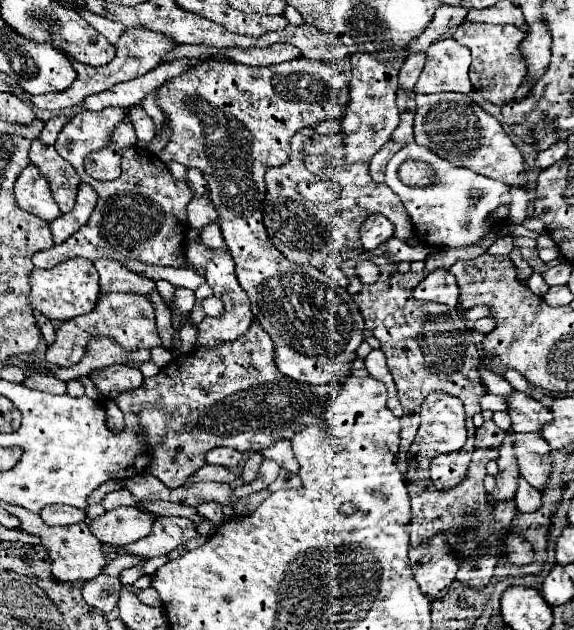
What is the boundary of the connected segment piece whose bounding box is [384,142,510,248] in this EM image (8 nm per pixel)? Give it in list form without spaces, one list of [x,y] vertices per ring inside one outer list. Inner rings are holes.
[[[416,142],[406,144],[400,152],[396,152],[392,156],[392,160],[386,166],[386,180],[384,182],[392,188],[392,192],[396,192],[400,196],[406,212],[412,218],[412,224],[414,224],[418,240],[422,244],[430,246],[430,248],[434,248],[434,246],[460,248],[460,246],[478,244],[490,232],[486,228],[488,218],[496,212],[498,206],[508,206],[510,204],[510,188],[502,186],[502,182],[490,182],[490,178],[480,176],[480,174],[476,174],[476,172],[472,172],[468,168],[452,166],[448,160],[440,158],[438,154],[430,152],[428,148],[424,148],[424,146],[416,144]],[[408,158],[426,160],[428,164],[432,164],[440,182],[436,186],[428,186],[428,188],[404,186],[400,182],[400,178],[398,178],[398,166]],[[472,188],[478,188],[482,192],[482,196],[478,198],[478,206],[474,206],[474,208],[472,208],[470,196],[468,196],[468,192]]]

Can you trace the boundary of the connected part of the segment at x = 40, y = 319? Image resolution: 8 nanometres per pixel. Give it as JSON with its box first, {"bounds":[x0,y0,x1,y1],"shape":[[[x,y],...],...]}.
{"bounds":[34,312,54,346],"shape":[[[34,312],[34,316],[36,316],[36,322],[38,322],[38,326],[40,326],[40,332],[42,332],[42,336],[44,336],[46,346],[50,346],[50,344],[54,342],[54,326],[52,326],[52,322],[50,322],[46,316],[42,316],[40,312]]]}

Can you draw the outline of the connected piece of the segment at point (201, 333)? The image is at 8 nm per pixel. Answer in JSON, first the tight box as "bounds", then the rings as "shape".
{"bounds":[186,238,252,348],"shape":[[[200,238],[192,240],[186,246],[186,258],[194,264],[194,268],[204,266],[206,268],[206,282],[212,286],[214,296],[218,296],[224,302],[224,312],[216,318],[204,318],[198,326],[198,336],[196,336],[196,348],[214,348],[216,344],[232,342],[240,338],[252,324],[252,312],[250,312],[250,300],[246,298],[244,290],[238,286],[236,274],[234,274],[234,262],[228,250],[212,250],[206,244],[202,244]]]}

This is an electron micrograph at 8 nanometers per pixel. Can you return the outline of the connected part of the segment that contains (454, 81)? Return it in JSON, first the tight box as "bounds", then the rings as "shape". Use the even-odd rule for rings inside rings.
{"bounds":[414,38,474,94],"shape":[[[454,38],[438,40],[428,48],[426,66],[414,86],[416,94],[462,92],[472,94],[474,86],[468,78],[470,50]]]}

